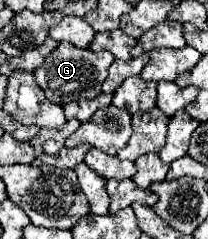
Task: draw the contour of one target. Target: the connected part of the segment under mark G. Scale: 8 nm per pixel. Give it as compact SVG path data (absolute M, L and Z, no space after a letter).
M62 41L44 59L44 63L34 71L34 79L52 103L66 105L70 101L78 101L78 99L94 99L102 93L100 87L108 75L108 67L112 65L112 61L114 61L114 55L108 51L96 53L92 49L80 49L72 43Z

